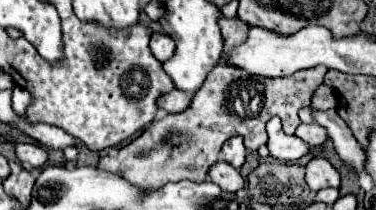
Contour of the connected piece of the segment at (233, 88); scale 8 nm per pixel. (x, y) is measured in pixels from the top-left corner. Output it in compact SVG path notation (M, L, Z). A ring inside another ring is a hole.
M219 18L219 28L223 36L223 56L219 64L209 72L205 84L195 92L187 110L179 114L167 114L165 118L151 122L145 132L135 138L131 144L123 146L117 156L103 156L99 160L101 170L115 170L115 174L131 176L131 184L145 192L155 192L167 182L179 180L193 180L203 182L207 178L209 168L219 160L219 152L225 140L231 136L241 134L245 146L249 150L257 150L259 146L267 144L265 124L273 116L279 116L283 122L283 130L287 134L295 134L299 120L299 110L309 106L313 88L323 82L327 68L319 65L309 70L295 72L291 76L276 78L259 78L251 76L249 72L235 68L225 62L227 54L247 40L249 24L239 18ZM231 92L231 100L241 100L241 118L229 110L227 94Z

